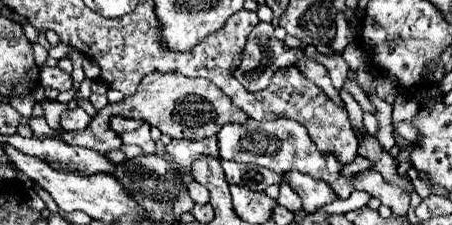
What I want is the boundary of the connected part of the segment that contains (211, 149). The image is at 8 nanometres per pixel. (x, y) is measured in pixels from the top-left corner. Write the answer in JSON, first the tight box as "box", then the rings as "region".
{"box":[167,136,219,170],"region":[[[209,136],[209,138],[203,138],[203,140],[171,140],[171,144],[167,146],[167,152],[171,154],[171,158],[177,166],[187,168],[187,170],[201,156],[219,158],[219,148],[217,148],[215,136]]]}

